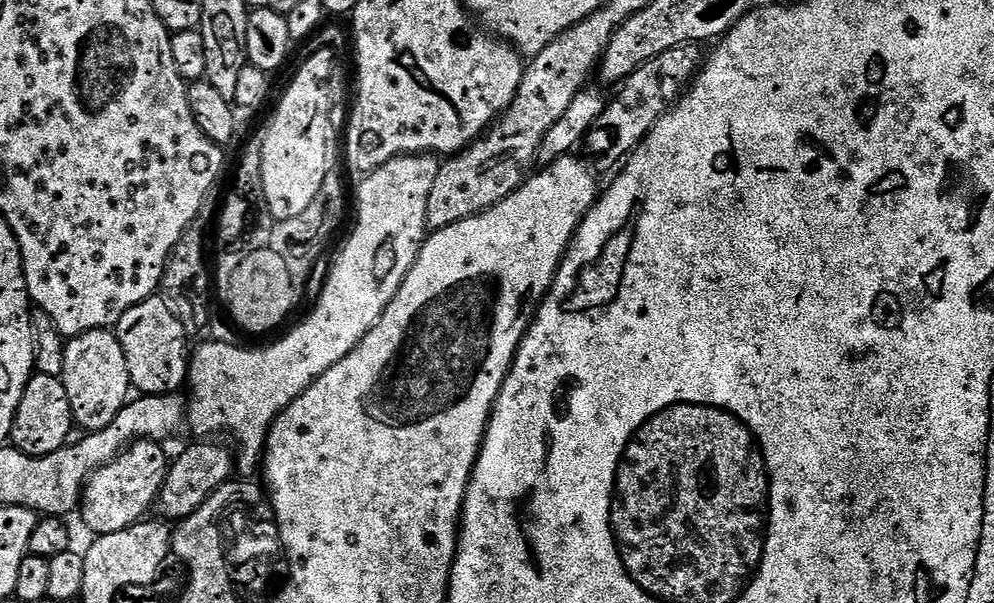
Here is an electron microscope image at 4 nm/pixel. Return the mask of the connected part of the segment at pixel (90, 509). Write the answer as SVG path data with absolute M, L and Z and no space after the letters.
M135 440L129 444L119 456L116 456L108 464L103 464L84 486L82 503L79 505L79 515L84 515L84 524L96 536L106 534L118 534L126 532L130 525L139 524L149 515L148 512L157 507L160 492L164 489L164 483L170 469L170 456L164 453L165 445L154 440Z

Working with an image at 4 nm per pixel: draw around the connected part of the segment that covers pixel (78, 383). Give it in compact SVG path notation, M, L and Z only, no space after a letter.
M107 328L90 330L81 336L73 336L64 346L64 375L62 377L66 386L66 398L70 398L70 410L72 419L77 425L84 427L85 433L101 432L118 414L123 410L124 405L129 403L132 379L126 366L126 354L122 350L120 340L115 331Z

